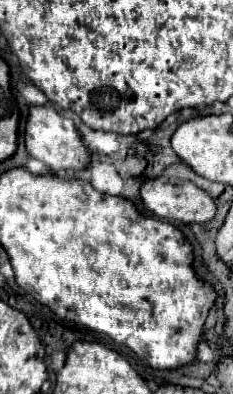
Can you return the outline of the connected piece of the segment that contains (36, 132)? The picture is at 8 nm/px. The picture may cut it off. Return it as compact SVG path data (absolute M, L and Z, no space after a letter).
M30 106L28 108L28 118L24 126L24 144L32 158L44 162L54 172L64 172L64 170L80 172L92 160L92 152L82 144L74 120L62 116L52 106Z

